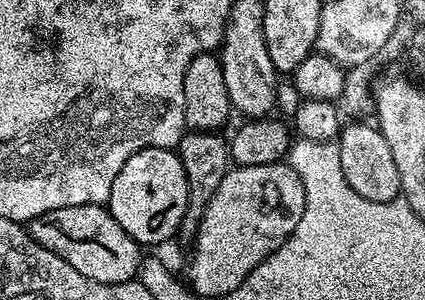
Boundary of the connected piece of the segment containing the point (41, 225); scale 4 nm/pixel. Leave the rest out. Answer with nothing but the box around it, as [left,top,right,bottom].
[27,203,143,283]

